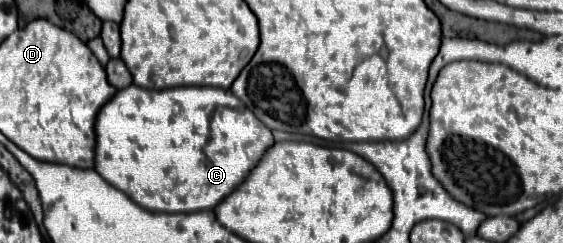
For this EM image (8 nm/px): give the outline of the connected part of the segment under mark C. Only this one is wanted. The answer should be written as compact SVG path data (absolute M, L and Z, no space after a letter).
M136 84L128 86L126 90L118 90L116 96L106 102L98 116L96 116L96 172L114 188L122 190L126 196L130 196L136 204L150 212L196 212L196 210L206 210L218 206L226 196L230 196L250 174L250 170L256 168L256 164L262 160L266 150L274 144L272 130L264 126L244 104L238 100L232 90L224 88L168 88L168 90L148 90L140 88Z

